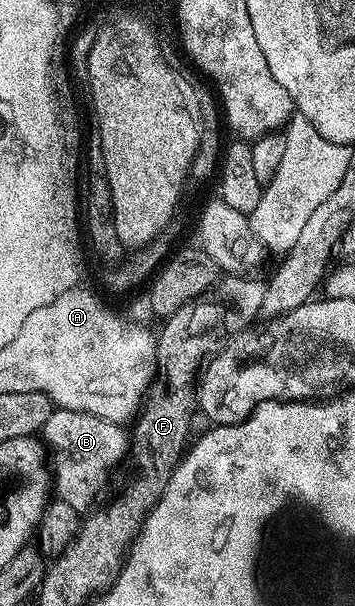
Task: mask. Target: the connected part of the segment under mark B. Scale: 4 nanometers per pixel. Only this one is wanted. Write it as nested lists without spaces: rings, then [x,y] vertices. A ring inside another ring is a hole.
[[[54,409],[51,417],[47,417],[43,443],[51,456],[51,487],[52,490],[53,487],[57,490],[56,498],[67,502],[79,513],[90,506],[88,503],[100,493],[101,486],[108,481],[109,470],[124,455],[126,458],[131,447],[130,436],[122,424],[103,421],[103,417],[91,417],[91,413],[60,409]]]

